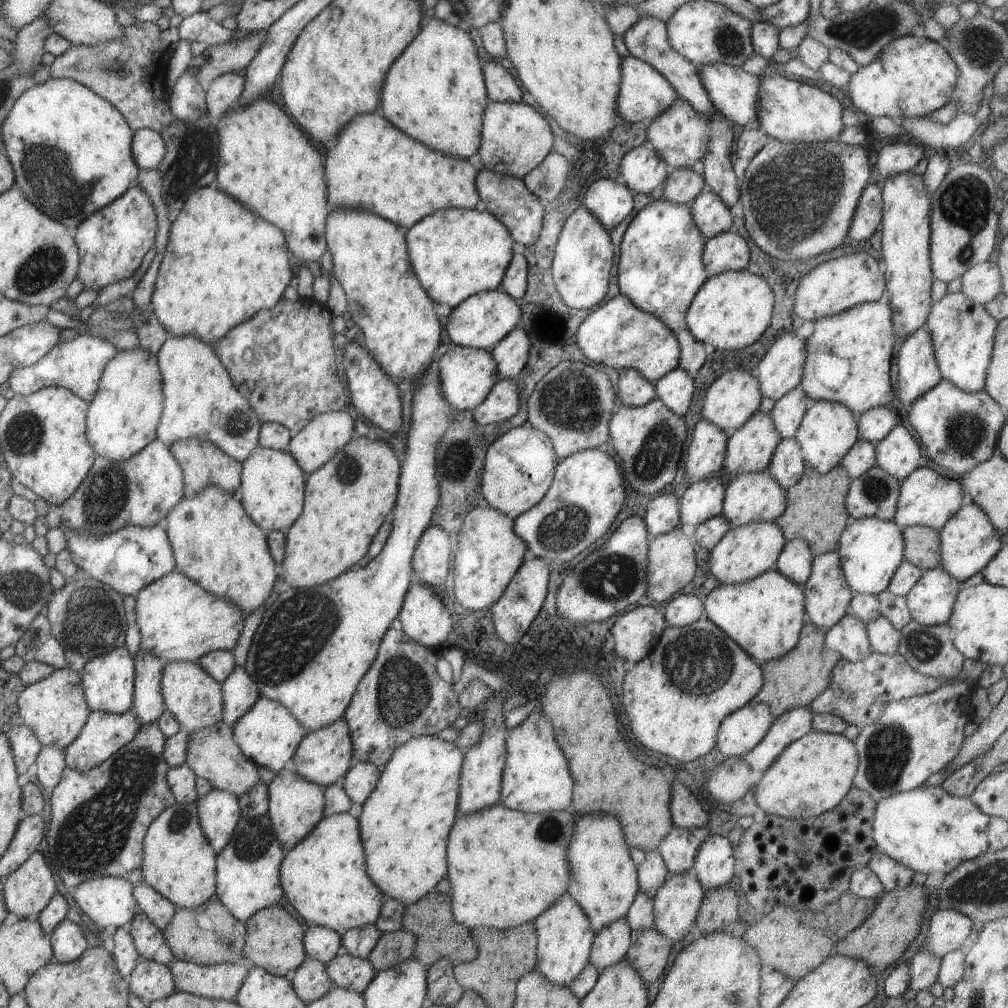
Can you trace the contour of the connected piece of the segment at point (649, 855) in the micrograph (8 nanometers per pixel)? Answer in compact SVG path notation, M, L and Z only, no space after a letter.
M631 847L630 857L636 868L639 891L653 898L656 890L663 884L667 876L667 868L659 851L644 851Z

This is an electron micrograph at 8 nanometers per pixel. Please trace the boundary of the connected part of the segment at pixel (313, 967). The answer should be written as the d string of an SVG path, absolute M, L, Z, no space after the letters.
M306 957L297 966L292 984L295 994L305 1003L323 996L332 985L332 980L327 976L326 965L322 962Z

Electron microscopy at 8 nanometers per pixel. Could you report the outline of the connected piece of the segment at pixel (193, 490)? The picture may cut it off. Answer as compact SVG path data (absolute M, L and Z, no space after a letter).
M177 439L168 446L173 458L182 470L184 496L193 496L207 485L215 485L226 493L237 495L240 488L242 463L232 459L220 451L213 443L205 439Z

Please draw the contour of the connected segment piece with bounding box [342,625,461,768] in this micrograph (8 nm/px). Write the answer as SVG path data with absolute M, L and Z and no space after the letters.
M396 625L388 628L381 637L377 654L367 672L359 679L355 694L345 709L343 720L348 724L354 761L367 761L377 768L383 768L393 751L409 739L432 736L438 730L450 726L458 718L461 709L457 705L457 694L437 675L435 661L438 657L430 648L416 643Z

